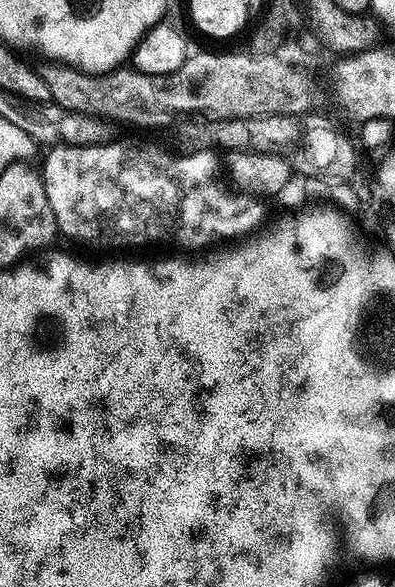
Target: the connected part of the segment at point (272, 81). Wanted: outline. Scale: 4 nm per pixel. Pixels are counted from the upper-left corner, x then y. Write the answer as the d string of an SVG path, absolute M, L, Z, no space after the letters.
M192 52L185 63L169 75L145 75L134 67L120 67L109 73L83 73L62 63L43 63L38 70L54 104L90 117L104 117L120 126L170 127L184 115L228 121L274 113L306 114L311 105L311 83L302 73L303 69L283 57L275 57L274 52L250 52Z

